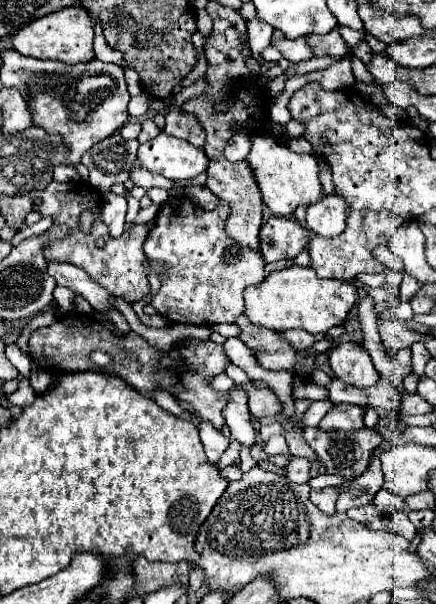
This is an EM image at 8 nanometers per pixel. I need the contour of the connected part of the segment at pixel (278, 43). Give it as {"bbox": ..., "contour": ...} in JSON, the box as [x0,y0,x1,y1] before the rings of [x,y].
{"bbox":[271,31,315,61],"contour":[[[273,31],[273,39],[271,45],[275,49],[279,49],[283,53],[285,59],[289,61],[305,61],[315,57],[313,51],[309,51],[309,43],[305,43],[305,37],[297,37],[297,39],[285,39],[285,35],[281,35],[281,31]]]}

